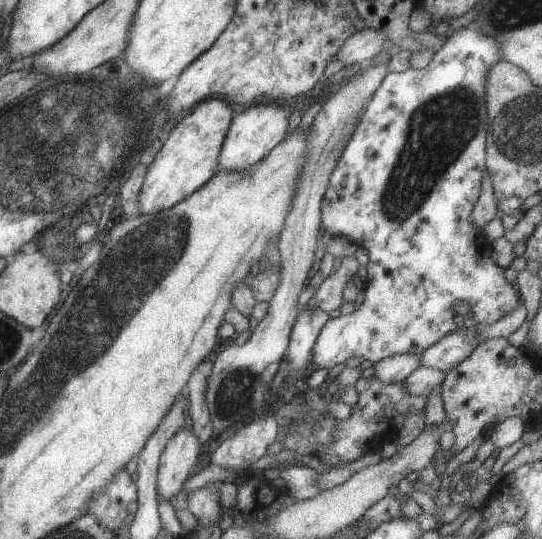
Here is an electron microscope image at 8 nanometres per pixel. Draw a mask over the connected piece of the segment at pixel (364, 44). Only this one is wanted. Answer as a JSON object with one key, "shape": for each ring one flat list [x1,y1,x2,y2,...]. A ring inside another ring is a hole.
{"shape":[[365,27,348,37,332,59,341,61,343,65,369,63,387,45,383,30]]}

